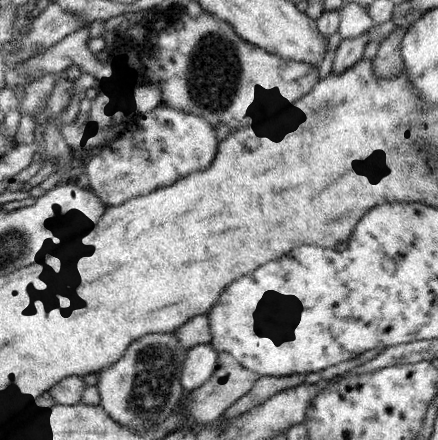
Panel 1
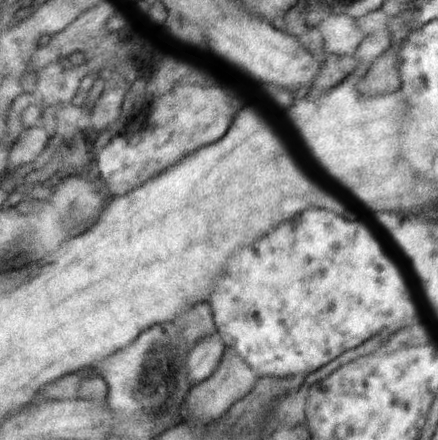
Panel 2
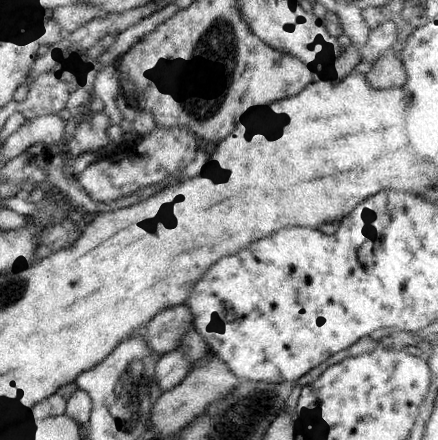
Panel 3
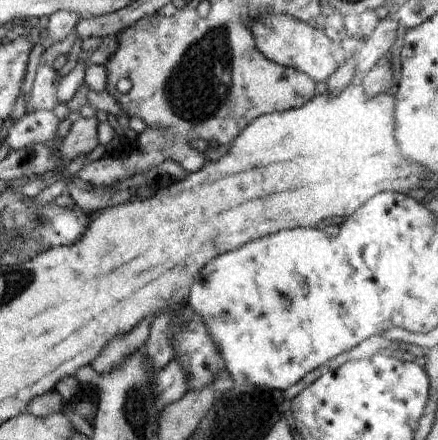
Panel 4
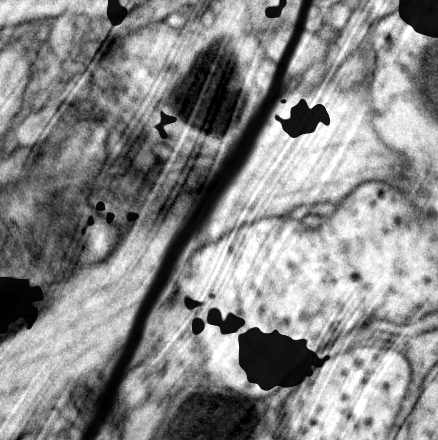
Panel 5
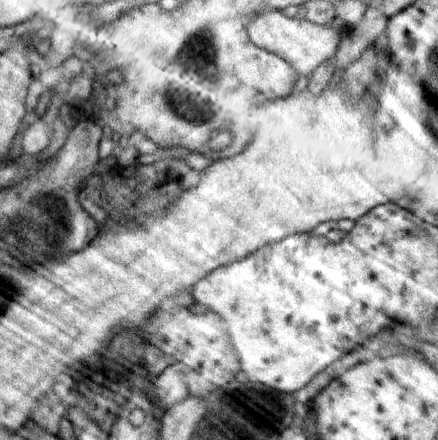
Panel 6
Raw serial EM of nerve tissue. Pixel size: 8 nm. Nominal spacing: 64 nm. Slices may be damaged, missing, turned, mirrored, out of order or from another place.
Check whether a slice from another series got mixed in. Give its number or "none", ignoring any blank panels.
none

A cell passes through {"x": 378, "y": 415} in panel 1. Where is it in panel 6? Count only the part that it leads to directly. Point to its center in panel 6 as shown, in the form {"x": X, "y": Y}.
{"x": 379, "y": 422}

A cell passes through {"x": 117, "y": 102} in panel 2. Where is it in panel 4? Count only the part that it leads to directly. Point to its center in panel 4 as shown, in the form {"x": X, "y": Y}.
{"x": 83, "y": 138}

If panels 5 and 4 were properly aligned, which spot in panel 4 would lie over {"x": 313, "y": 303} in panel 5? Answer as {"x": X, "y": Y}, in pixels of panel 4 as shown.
{"x": 336, "y": 305}

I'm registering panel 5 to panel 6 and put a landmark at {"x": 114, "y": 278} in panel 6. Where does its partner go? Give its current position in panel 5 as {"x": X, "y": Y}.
{"x": 136, "y": 286}

